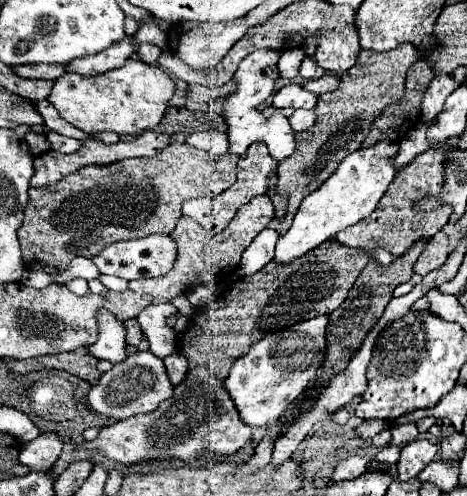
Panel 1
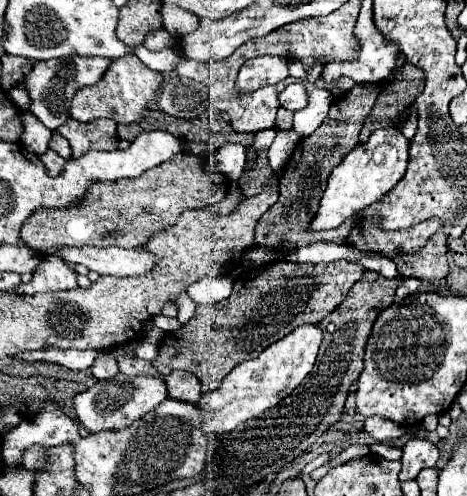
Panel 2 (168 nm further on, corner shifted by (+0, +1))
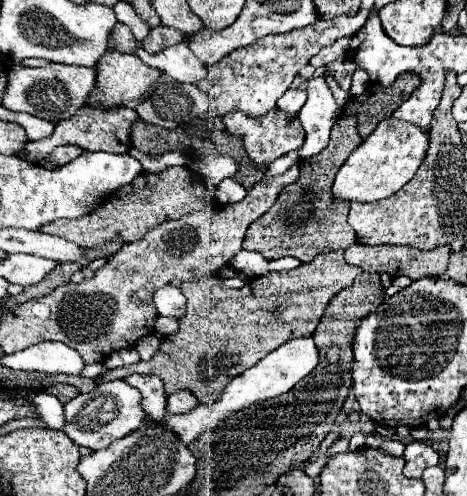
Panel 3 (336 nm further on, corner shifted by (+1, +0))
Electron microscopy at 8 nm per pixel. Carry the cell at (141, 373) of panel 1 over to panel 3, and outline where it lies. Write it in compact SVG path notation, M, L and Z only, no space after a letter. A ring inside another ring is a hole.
M116 379L116 381L100 383L90 393L80 393L78 397L70 399L64 405L64 415L66 415L66 425L62 431L76 445L82 445L88 449L104 449L112 441L122 439L130 431L140 427L146 413L142 409L142 393L130 387L128 383Z

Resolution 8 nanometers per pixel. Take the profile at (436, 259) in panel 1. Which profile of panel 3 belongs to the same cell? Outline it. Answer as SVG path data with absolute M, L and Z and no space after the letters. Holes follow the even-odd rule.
M354 243L344 251L344 259L350 265L358 265L364 271L386 271L392 277L398 275L406 275L412 281L422 279L422 277L440 277L446 271L448 265L448 255L450 255L450 247L448 245L440 245L428 251L416 249L416 247L408 247L408 245L364 245L364 243Z

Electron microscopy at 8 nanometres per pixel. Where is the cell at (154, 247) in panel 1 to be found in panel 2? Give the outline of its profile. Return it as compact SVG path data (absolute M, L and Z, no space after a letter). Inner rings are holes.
M57 246L55 256L67 264L83 264L97 274L139 276L155 266L155 256L143 248L93 248L93 246Z

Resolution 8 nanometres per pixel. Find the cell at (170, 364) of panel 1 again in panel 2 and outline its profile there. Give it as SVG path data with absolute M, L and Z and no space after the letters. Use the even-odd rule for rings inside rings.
M187 372L169 374L169 376L165 376L165 384L167 384L169 398L173 398L173 400L197 404L199 396L201 396L199 380L193 374L187 374Z

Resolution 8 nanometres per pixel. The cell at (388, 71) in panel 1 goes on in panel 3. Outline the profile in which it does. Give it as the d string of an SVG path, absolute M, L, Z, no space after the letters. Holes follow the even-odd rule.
M342 115L332 127L330 143L326 145L326 149L298 163L300 179L292 185L286 185L280 191L272 209L266 211L260 219L256 219L256 223L248 227L242 247L248 251L258 251L266 259L278 259L278 257L290 255L300 259L302 263L308 263L318 253L338 251L352 245L356 241L356 235L346 221L348 203L332 203L330 187L332 187L336 171L344 165L348 155L360 143L362 143L362 137L358 135L358 129L356 129L356 117Z

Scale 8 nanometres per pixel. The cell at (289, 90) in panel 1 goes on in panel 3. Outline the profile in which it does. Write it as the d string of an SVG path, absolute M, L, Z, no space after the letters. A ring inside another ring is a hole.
M288 89L280 99L278 99L278 109L288 113L288 115L298 115L302 105L306 103L306 91L302 89Z

